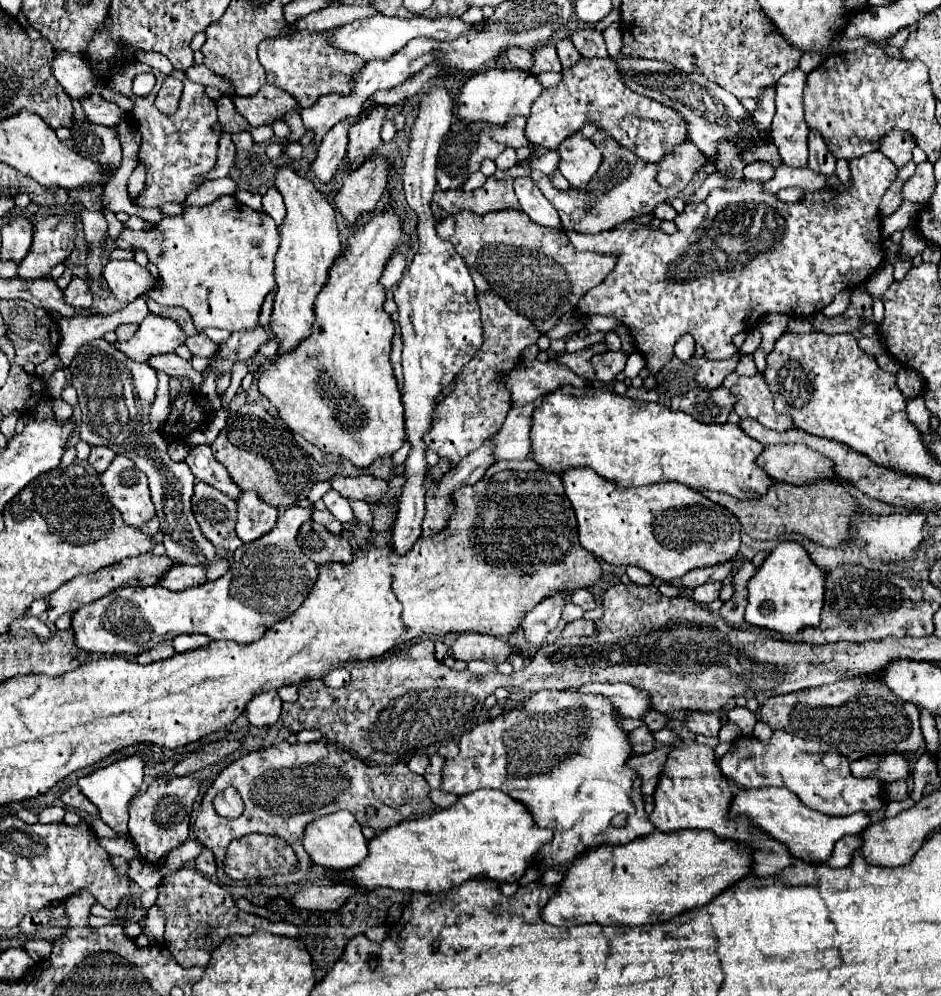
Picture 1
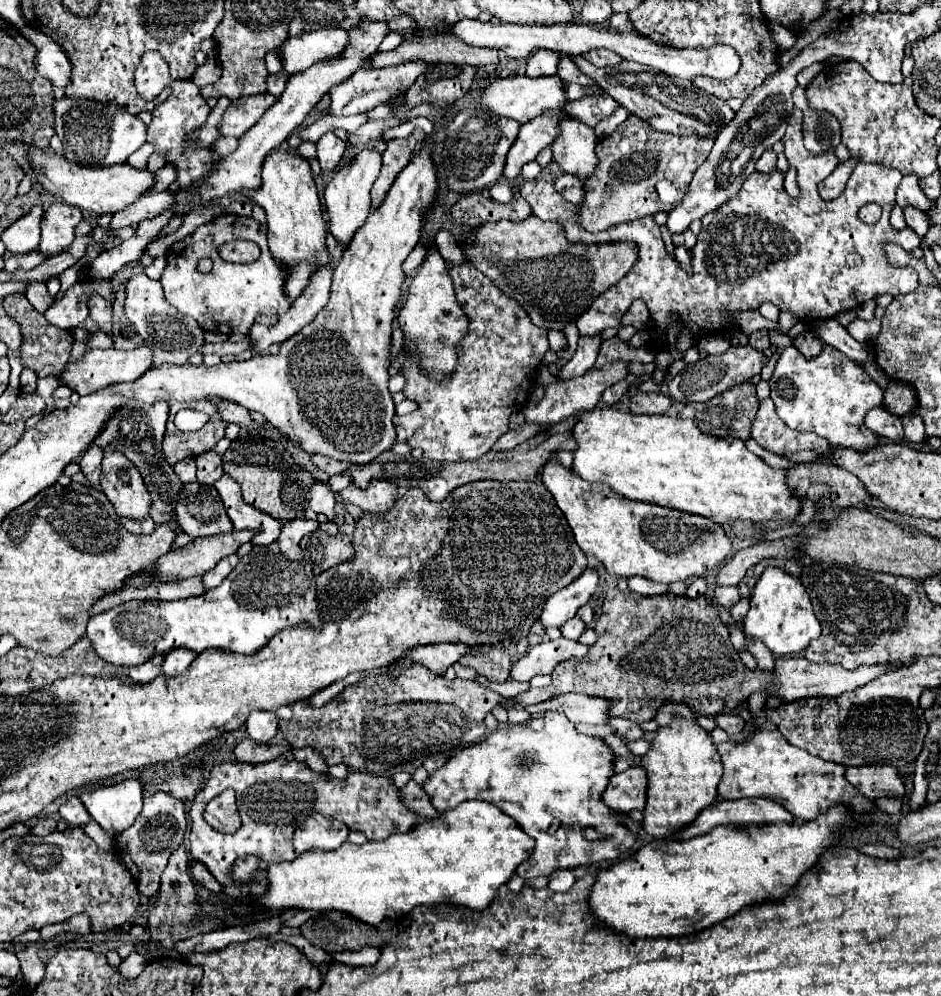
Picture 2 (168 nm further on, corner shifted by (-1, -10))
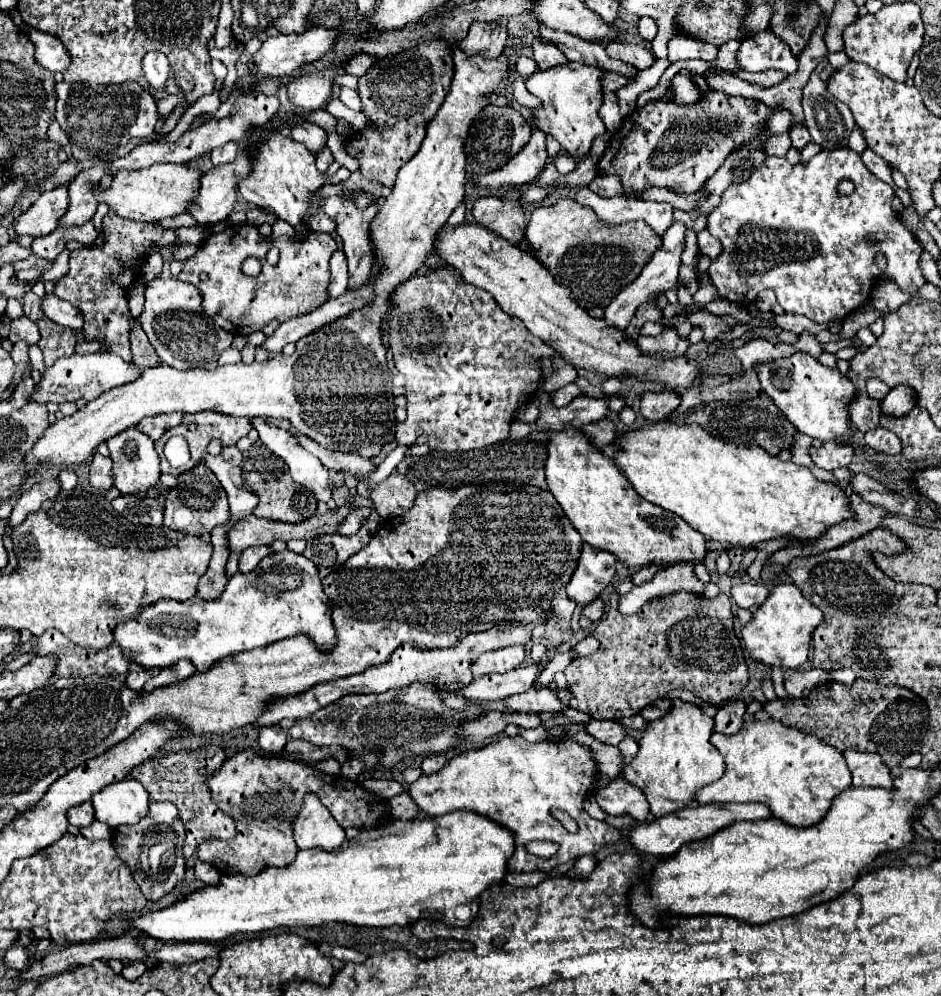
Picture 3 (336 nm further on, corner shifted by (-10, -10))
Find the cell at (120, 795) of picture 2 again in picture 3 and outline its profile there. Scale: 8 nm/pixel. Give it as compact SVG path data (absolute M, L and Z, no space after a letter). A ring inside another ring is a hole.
M122 779L110 783L92 795L96 819L116 829L120 825L134 825L148 813L150 795L140 781Z

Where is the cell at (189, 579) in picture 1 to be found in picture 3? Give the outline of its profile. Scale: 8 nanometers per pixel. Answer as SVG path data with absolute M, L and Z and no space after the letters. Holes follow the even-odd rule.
M256 545L256 547L244 549L242 555L240 555L240 559L238 559L238 569L240 569L242 573L252 571L252 569L260 563L260 559L266 557L268 553L272 553L272 551L270 551L270 547L266 547L266 545Z

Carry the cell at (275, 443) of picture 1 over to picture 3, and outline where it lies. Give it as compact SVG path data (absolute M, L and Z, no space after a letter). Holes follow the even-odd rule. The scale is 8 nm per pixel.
M262 443L254 445L254 453L246 457L242 465L244 465L242 469L244 469L246 489L256 493L260 499L258 507L254 509L256 517L264 517L272 521L286 521L286 523L302 523L316 513L316 503L318 503L316 497L308 489L292 481L286 469L286 463L278 455L270 453L270 449L266 449Z

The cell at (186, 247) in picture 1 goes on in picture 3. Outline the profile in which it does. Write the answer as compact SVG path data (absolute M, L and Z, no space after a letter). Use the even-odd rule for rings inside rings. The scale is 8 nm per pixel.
M286 221L272 225L272 235L264 237L256 225L230 225L224 233L210 233L200 245L196 255L184 261L184 269L178 279L192 283L202 295L202 311L222 329L244 335L260 331L272 319L288 321L304 315L326 301L326 285L330 279L330 255L338 249L336 241L328 233L314 233L302 245L294 245L290 237L294 229ZM276 245L280 249L278 265L266 261L268 249ZM248 257L262 261L262 271L256 277L242 273L242 263ZM200 273L208 273L206 281L200 281Z

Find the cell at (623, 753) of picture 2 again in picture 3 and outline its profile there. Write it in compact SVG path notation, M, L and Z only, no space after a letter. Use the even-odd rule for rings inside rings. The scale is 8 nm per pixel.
M568 733L568 735L574 735L582 741L582 745L586 745L596 757L598 757L598 769L602 771L602 775L606 777L618 777L620 775L620 769L622 769L622 753L618 747L608 747L604 745L602 741L598 741L596 737L592 737L590 733Z

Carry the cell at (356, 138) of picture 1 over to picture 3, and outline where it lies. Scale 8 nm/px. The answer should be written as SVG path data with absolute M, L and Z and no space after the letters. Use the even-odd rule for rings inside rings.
M350 195L346 197L328 197L322 201L322 211L332 217L336 221L336 233L342 237L344 243L344 253L346 253L346 261L348 261L348 271L350 271L350 281L348 281L348 289L358 289L362 287L368 279L370 279L370 271L372 271L372 243L370 243L370 233L368 233L368 225L374 219L374 215L378 213L378 205L370 203L370 207L366 209L358 209L356 203L350 199Z

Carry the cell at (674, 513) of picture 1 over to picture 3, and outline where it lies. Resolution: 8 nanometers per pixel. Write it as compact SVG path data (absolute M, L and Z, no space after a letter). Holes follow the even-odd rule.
M580 429L550 433L546 461L548 491L562 505L566 517L594 549L616 555L626 567L700 563L708 553L708 539L690 527L682 517L642 499L622 477L618 467L582 437Z

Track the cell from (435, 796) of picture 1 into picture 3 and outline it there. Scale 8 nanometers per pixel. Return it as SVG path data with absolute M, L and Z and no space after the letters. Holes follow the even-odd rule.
M402 791L400 795L396 795L388 801L390 801L390 809L394 813L394 819L414 819L420 813L408 791Z

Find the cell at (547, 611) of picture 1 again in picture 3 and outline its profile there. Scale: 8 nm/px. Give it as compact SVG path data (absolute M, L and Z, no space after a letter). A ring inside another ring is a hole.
M584 545L582 557L578 561L578 569L574 571L570 583L566 585L566 595L578 607L590 605L612 581L616 573L616 557L590 545Z

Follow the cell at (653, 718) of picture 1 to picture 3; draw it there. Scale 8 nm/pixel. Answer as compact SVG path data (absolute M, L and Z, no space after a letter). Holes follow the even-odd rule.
M590 719L586 725L586 731L594 735L596 739L608 743L608 745L618 745L622 739L628 737L628 729L618 723L618 721L600 721L600 719Z

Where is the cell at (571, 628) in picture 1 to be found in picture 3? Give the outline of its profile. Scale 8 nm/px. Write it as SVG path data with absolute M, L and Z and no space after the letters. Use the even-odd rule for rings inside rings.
M522 665L516 667L510 673L504 675L482 675L476 677L470 685L466 685L460 693L468 699L468 701L496 701L496 699L506 699L510 695L516 693L524 693L528 691L536 677L540 675L540 665Z

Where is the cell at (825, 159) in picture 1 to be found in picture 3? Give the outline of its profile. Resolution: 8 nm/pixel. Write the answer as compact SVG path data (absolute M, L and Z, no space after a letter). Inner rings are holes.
M818 71L810 75L810 81L804 87L802 109L806 117L804 123L814 143L828 151L848 145L848 137L856 125L854 117L844 103L830 97Z

